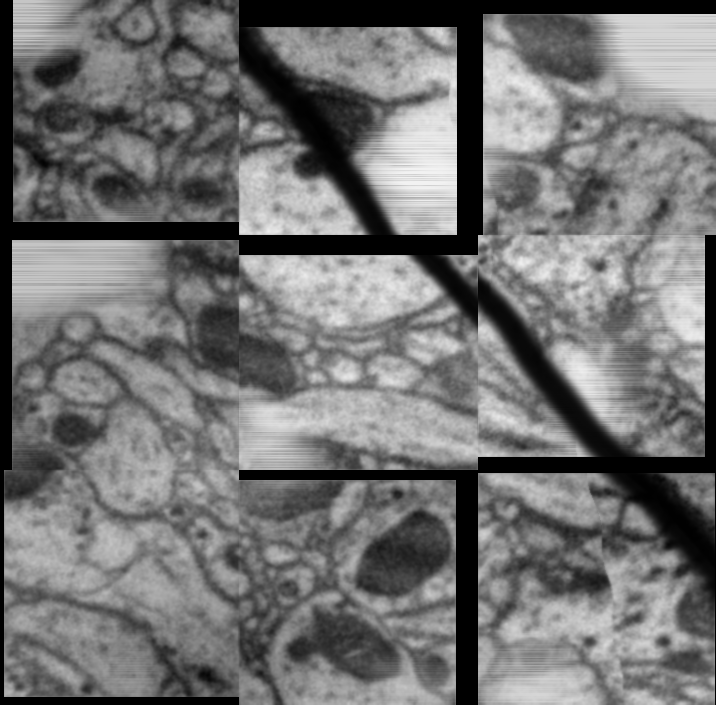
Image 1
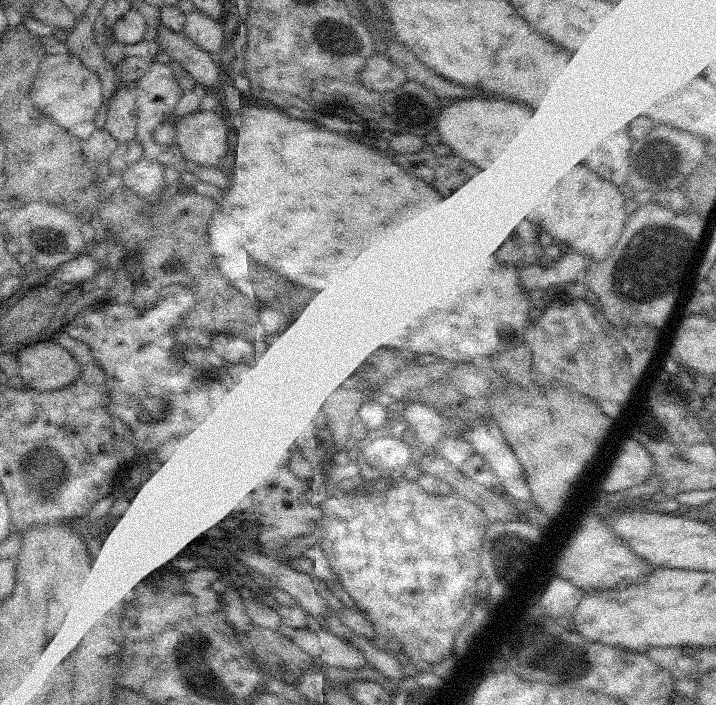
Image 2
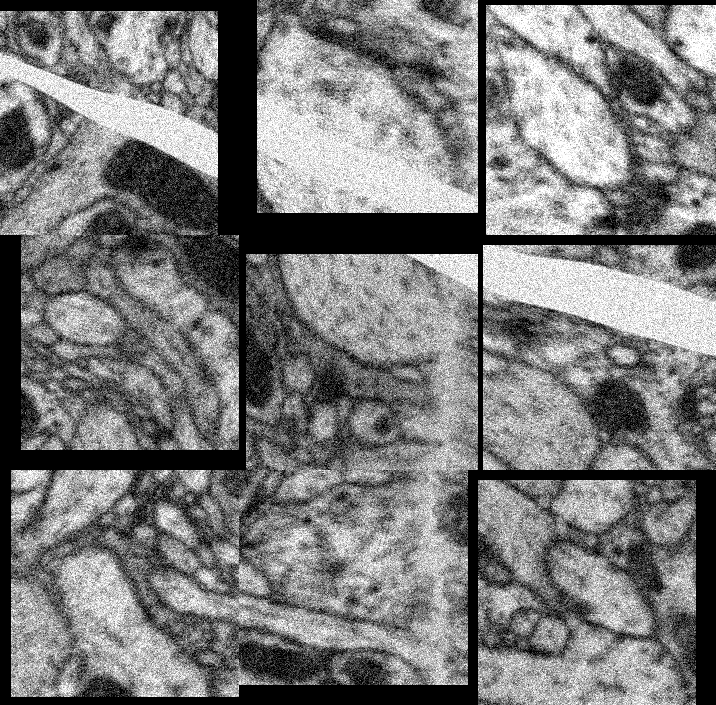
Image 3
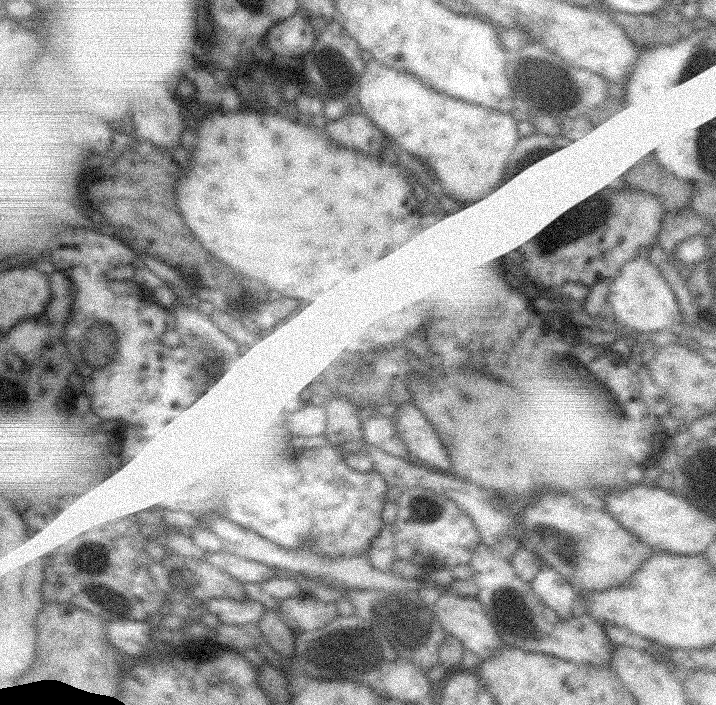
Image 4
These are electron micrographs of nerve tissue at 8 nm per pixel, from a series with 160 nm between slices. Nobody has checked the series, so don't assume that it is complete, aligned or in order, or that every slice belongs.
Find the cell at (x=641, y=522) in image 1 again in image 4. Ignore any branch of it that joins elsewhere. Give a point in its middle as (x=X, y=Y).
(x=550, y=587)

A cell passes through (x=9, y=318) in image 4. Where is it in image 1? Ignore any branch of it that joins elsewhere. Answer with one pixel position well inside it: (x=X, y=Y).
(x=81, y=380)

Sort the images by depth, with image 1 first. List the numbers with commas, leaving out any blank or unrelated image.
1, 3, 2, 4

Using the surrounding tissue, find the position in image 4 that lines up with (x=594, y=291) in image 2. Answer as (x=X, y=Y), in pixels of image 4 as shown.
(x=470, y=198)

